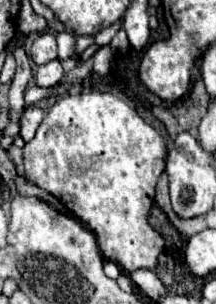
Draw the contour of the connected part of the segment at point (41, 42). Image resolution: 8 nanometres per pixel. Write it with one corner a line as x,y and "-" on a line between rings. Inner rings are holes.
52,33
38,35
32,43
30,57
36,65
44,65
44,63
54,61
56,59
56,37

